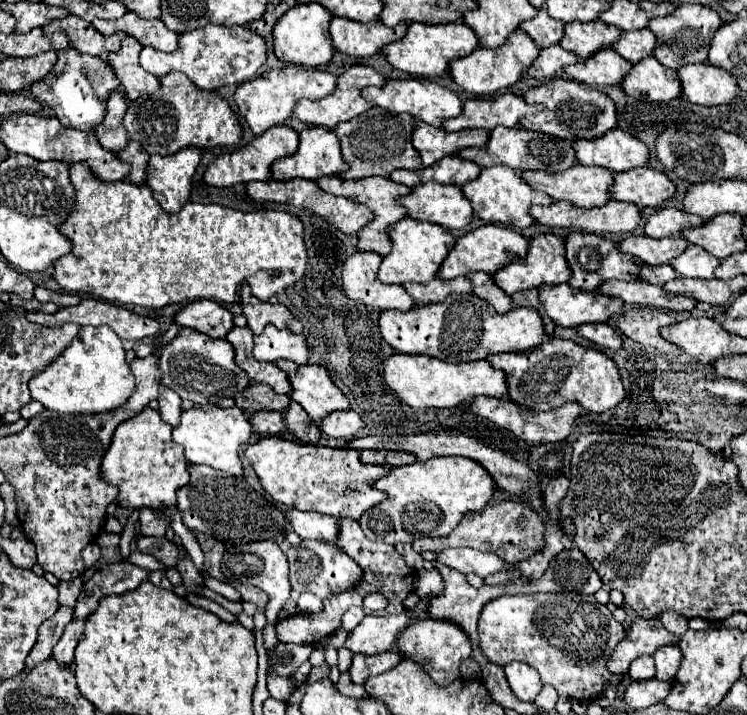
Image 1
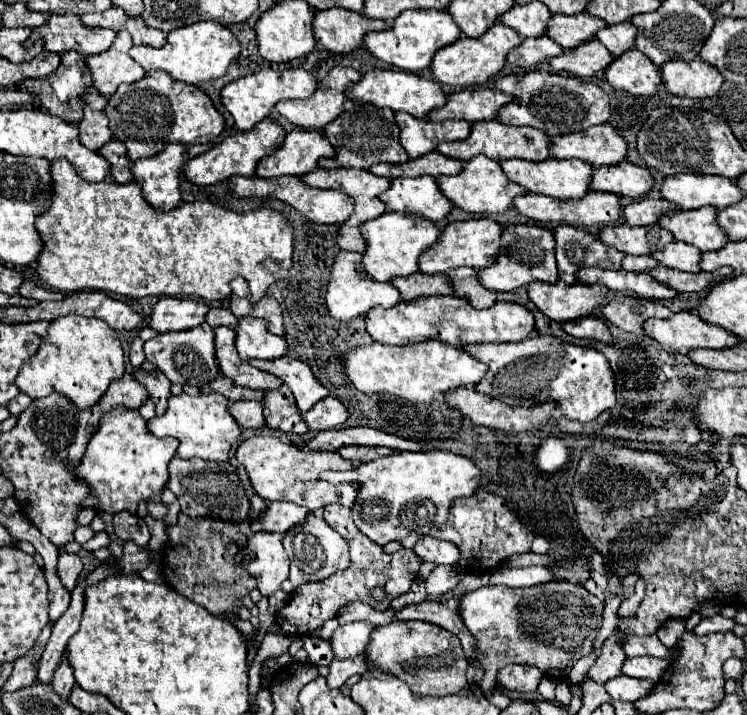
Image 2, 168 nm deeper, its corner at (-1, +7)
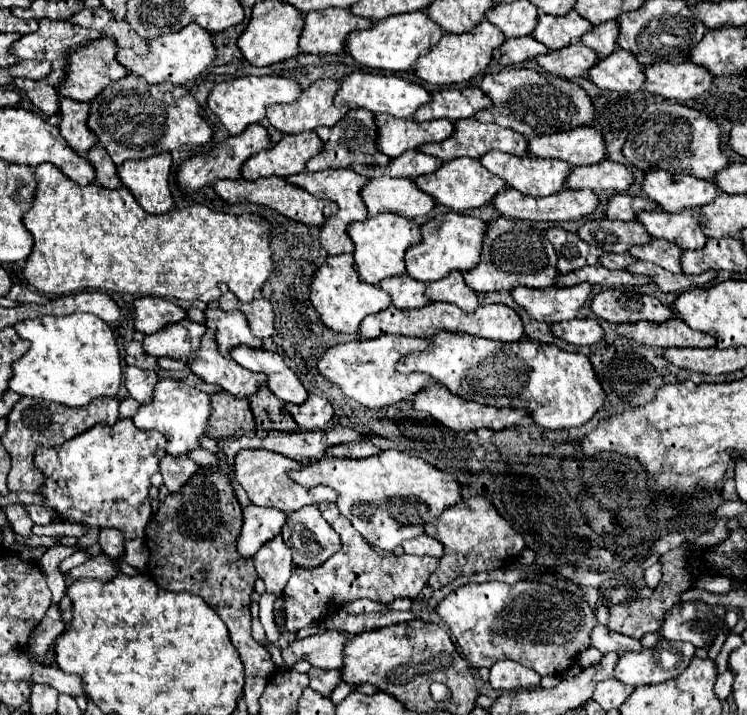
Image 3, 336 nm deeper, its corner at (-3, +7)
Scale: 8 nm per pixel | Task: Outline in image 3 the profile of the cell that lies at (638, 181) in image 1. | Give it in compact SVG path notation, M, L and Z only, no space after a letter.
M604 160L598 164L572 168L564 182L564 188L572 188L572 190L588 188L598 194L602 190L624 192L630 188L630 184L632 184L632 172L624 164Z

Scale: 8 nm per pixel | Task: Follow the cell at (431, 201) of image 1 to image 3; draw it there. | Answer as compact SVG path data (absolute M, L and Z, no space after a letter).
M374 178L360 190L362 200L366 202L368 216L380 212L394 212L408 220L426 216L434 208L434 200L418 190L412 180L400 178Z

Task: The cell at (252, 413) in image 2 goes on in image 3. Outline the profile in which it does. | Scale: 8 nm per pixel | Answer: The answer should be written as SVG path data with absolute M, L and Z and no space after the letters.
M216 392L210 396L212 416L208 420L206 436L208 438L226 438L234 434L254 432L254 416L246 398L230 398L226 392Z

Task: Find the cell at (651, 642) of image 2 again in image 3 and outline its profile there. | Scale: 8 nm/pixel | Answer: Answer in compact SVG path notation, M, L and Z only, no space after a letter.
M596 624L592 628L588 648L596 648L602 654L608 654L608 652L638 652L638 650L642 650L638 640L626 638L622 634L614 634L612 630L606 630L606 626L602 626L602 624Z

